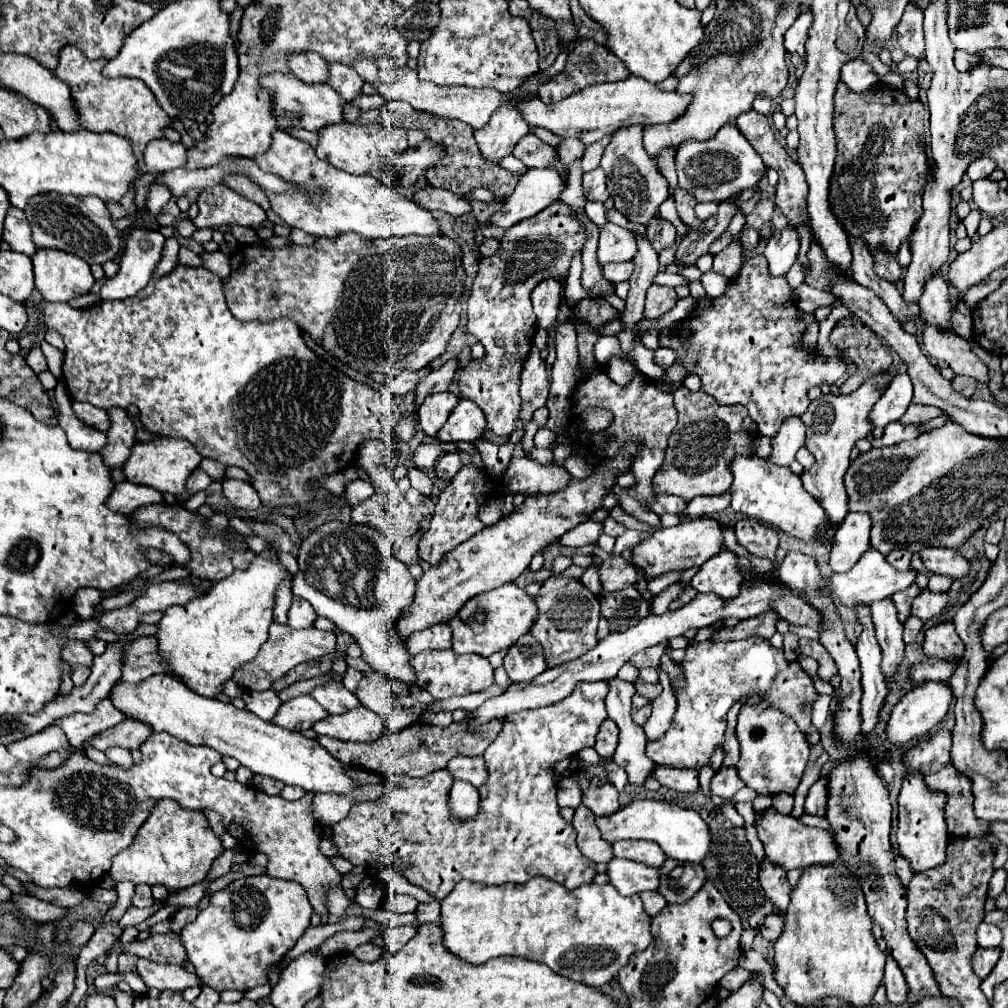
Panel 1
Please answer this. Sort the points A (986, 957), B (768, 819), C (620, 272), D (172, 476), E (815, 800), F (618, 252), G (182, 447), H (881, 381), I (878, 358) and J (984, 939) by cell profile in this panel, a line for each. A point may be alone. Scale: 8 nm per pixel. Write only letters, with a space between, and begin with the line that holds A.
A
B
C
D G
E
F
H
I
J

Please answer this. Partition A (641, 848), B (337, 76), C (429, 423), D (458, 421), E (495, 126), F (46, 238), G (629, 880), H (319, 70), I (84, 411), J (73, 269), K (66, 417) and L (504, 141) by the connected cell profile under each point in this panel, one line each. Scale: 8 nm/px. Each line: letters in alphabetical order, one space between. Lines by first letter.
A
B
C
D
E L
F
G
H
I
J
K

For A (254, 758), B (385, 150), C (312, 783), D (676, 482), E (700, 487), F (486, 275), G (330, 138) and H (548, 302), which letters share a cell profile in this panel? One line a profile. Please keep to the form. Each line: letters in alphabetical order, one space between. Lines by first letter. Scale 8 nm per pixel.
A C
B G
D E
F
H

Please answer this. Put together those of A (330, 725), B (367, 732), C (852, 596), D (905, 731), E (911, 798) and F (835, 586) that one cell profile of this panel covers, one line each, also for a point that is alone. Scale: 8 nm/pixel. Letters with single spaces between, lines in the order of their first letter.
A B
C F
D
E

